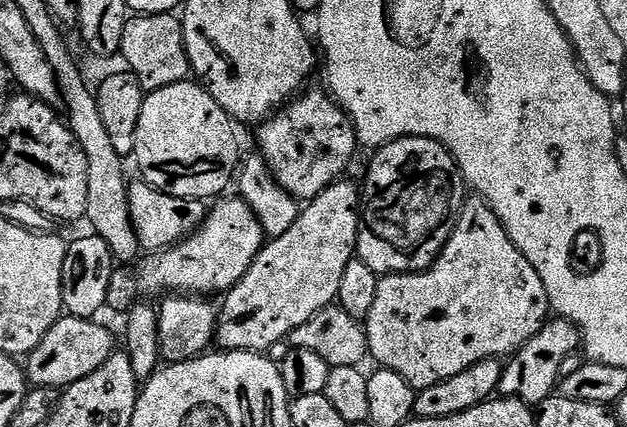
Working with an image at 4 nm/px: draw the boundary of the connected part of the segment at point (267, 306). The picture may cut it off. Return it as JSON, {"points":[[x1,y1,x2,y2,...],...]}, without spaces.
{"points":[[338,180,332,182,319,196,308,199,309,206,298,213,291,228,277,238,270,237,261,247,259,256,247,268,243,280,224,295,225,307,222,305,217,318,216,345,222,351,252,350,267,352,277,342,288,339,289,333,299,324,307,324,323,308,338,301,337,293,343,279,343,272,349,261,355,258,357,249,357,230,361,226,361,190,353,182]]}

